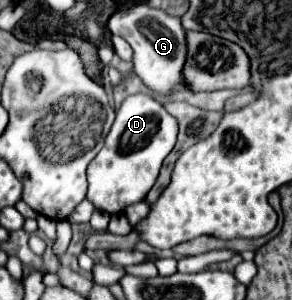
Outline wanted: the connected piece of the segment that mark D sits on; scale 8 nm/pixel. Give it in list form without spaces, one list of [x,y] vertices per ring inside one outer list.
[[[132,94],[116,110],[116,120],[106,136],[104,148],[88,166],[88,200],[94,208],[120,214],[126,206],[146,198],[156,182],[162,160],[176,144],[178,122],[150,94]]]

